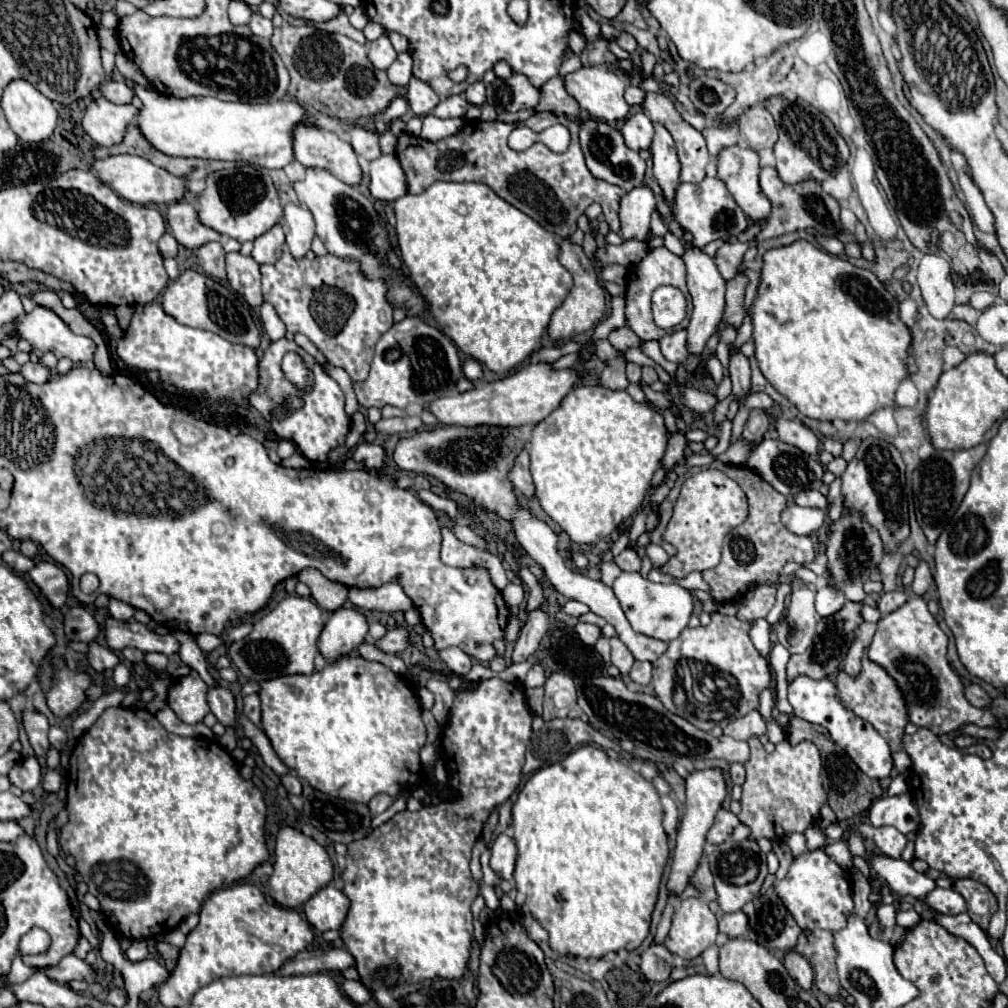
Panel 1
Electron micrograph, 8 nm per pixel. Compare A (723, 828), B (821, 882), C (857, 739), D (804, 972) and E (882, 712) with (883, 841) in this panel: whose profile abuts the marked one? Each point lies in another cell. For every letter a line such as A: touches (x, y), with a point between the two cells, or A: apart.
A: apart
B: apart
C: apart
D: apart
E: apart

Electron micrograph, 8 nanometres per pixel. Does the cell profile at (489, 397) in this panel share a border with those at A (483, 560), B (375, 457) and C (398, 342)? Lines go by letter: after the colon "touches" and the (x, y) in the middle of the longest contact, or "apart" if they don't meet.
A: apart
B: apart
C: touches (439, 398)

